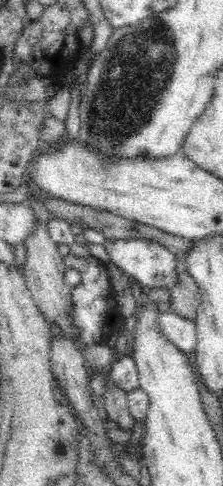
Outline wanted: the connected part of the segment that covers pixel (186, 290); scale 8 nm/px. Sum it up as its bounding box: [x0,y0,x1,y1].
[168,271,201,321]

